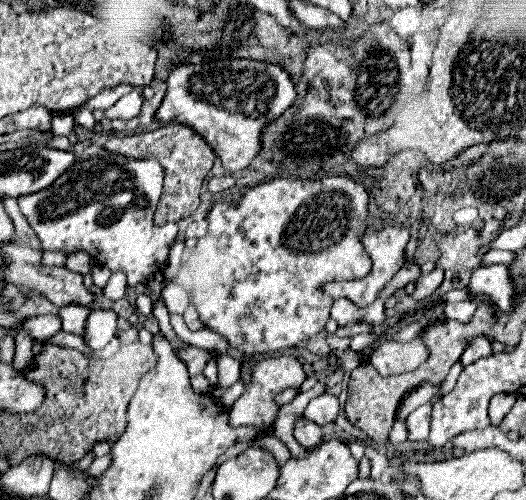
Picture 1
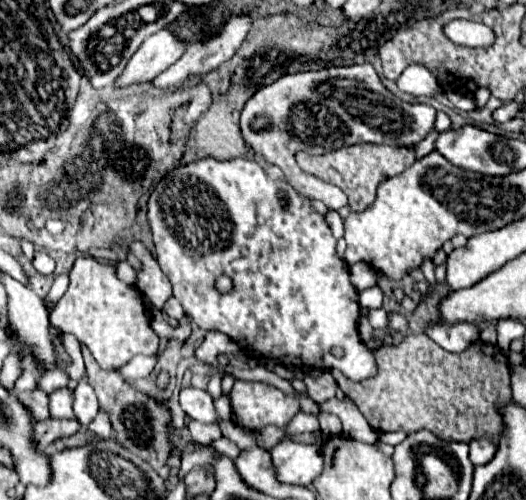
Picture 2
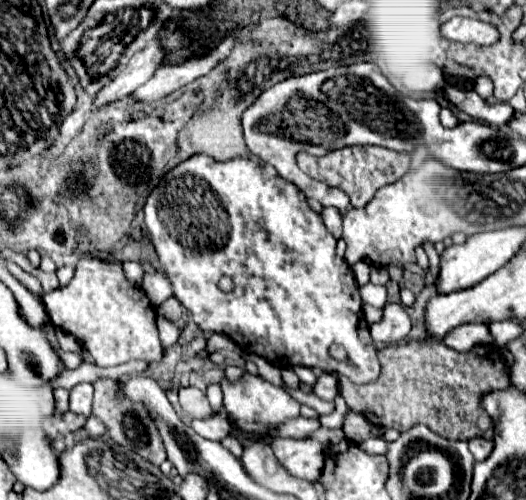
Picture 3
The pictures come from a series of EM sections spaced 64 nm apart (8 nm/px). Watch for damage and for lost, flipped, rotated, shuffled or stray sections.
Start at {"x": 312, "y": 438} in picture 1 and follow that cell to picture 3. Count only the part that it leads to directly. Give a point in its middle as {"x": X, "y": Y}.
{"x": 195, "y": 490}

